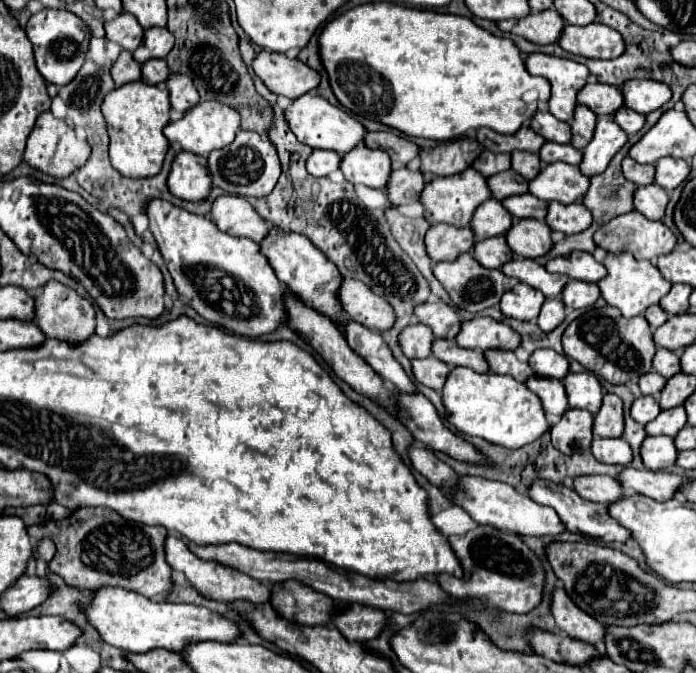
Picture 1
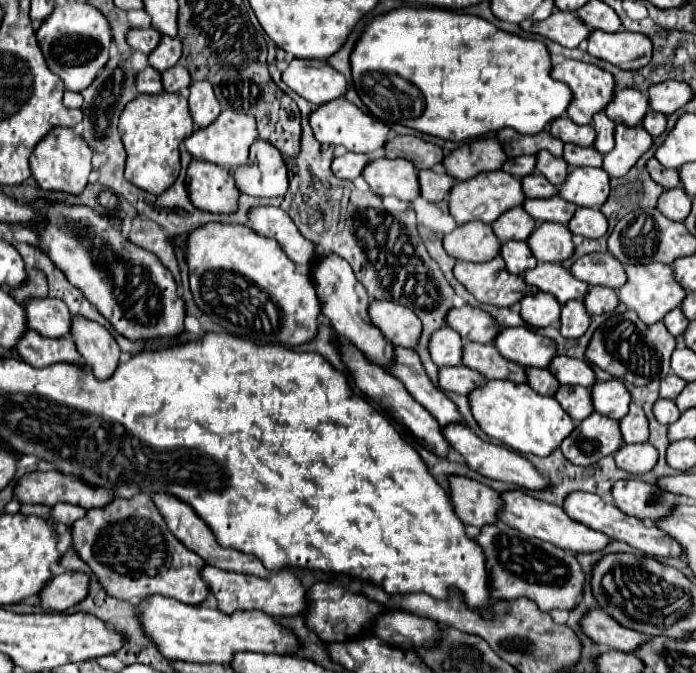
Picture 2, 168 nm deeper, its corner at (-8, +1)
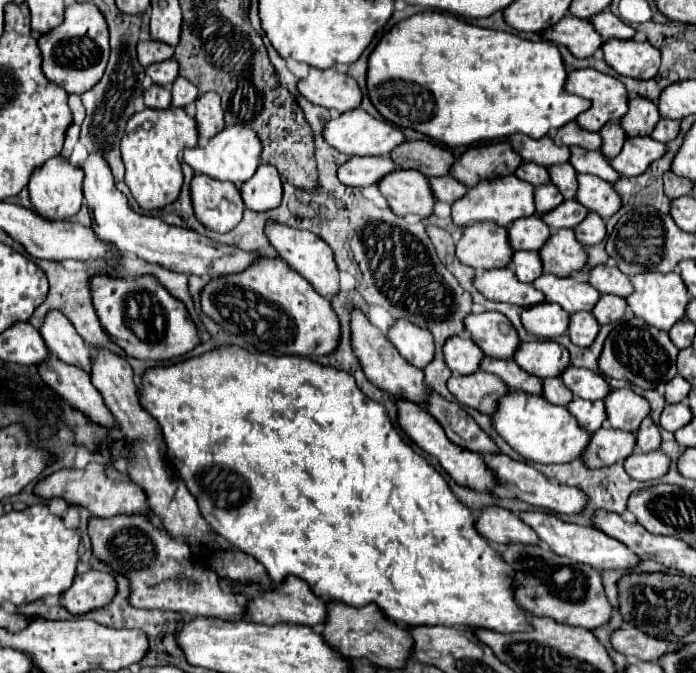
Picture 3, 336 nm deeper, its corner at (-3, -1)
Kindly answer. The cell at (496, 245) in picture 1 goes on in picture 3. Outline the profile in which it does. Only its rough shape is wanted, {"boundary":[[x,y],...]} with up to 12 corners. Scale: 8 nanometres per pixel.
{"boundary":[[535,252],[513,254],[519,282],[531,284],[543,274]]}

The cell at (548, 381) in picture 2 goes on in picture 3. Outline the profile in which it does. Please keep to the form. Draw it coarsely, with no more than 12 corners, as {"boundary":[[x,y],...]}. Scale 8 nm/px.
{"boundary":[[561,378],[543,380],[543,396],[557,406],[573,400]]}

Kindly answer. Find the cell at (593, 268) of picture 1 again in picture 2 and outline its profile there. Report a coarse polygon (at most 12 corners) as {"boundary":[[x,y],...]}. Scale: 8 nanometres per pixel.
{"boundary":[[610,252],[586,254],[570,272],[590,286],[626,282]]}

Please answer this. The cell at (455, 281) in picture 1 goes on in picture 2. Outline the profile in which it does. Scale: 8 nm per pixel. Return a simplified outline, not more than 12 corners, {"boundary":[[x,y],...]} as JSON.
{"boundary":[[500,256],[456,262],[454,276],[480,304],[512,306],[526,294],[522,276],[494,276]]}

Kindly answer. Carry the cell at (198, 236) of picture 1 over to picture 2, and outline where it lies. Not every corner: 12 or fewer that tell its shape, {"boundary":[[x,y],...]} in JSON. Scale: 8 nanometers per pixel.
{"boundary":[[186,236],[196,306],[228,334],[314,338],[312,280],[274,240]]}

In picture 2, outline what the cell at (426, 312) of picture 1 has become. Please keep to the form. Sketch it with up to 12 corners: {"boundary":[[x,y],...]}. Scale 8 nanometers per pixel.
{"boundary":[[450,308],[462,342],[488,344],[500,328],[480,308]]}

